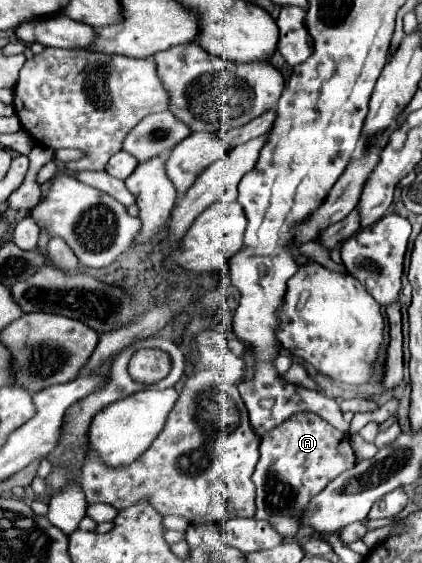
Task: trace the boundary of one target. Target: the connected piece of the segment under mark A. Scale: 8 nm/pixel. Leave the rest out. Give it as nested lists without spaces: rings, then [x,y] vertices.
[[[299,412],[281,422],[261,440],[261,458],[253,472],[253,484],[257,486],[257,514],[277,526],[283,534],[295,536],[297,522],[305,510],[305,502],[333,478],[355,466],[355,452],[349,444],[349,436],[341,434],[329,422],[313,412]]]

